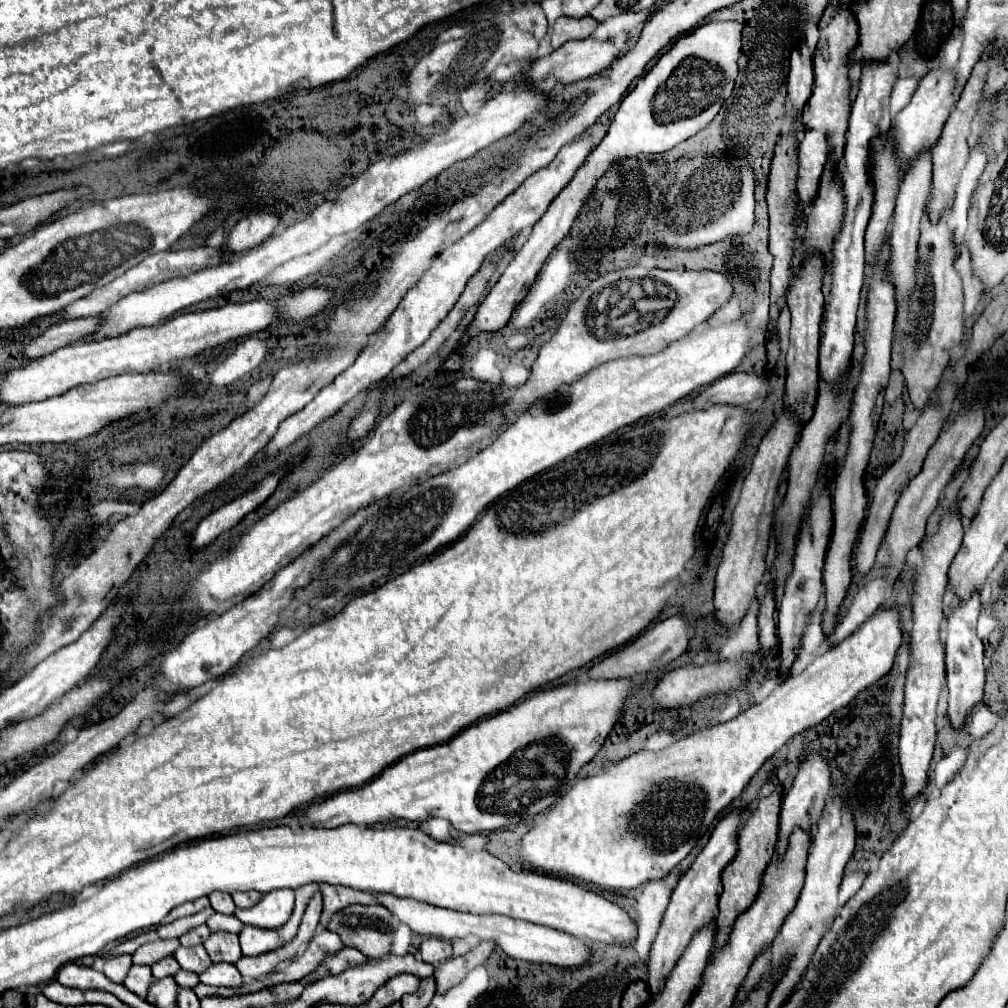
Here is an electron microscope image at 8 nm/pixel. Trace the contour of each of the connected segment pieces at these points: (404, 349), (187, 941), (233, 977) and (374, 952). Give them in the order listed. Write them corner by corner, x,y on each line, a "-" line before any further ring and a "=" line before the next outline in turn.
580,137
578,141
572,141
570,145
566,145
566,149
562,149
562,153
558,153
558,157
546,169
540,169
538,173
534,173
534,177
528,177
516,189
516,193
506,197
506,201
502,201
502,205
496,205
494,211
490,213
490,217
486,217
486,221
476,225
470,233
466,233
454,245
446,247
434,259
432,267
422,275
422,279
404,295
404,299
400,301
396,311
390,315
390,319
378,329
378,333
374,333
374,337
362,349
362,353
358,355
354,365
350,365
344,373
340,373
330,385
320,389
320,393
314,397
314,401
310,401
302,411
290,415
280,425
278,433
274,435
274,441
270,441
270,445
266,449
266,457
274,457
280,449
292,445
298,437
308,433
312,427
316,427
324,419
332,417
342,405
346,405
362,389
368,389
374,383
386,379
390,375
390,371
400,361
404,361
414,349
418,349
430,337
430,333
436,329
436,325
448,315
448,311
454,307
454,303
462,295
468,279
478,273
482,263
494,251
502,249
522,229
532,227
546,213
548,205
572,181
578,167
590,155
590,147
592,147
592,141
588,137
=
198,925
194,929
190,929
188,933
184,933
180,937
180,943
182,945
200,945
202,941
206,941
206,937
210,935
210,929
206,925
=
212,963
204,973
200,973
200,981
218,987
238,987
242,983
242,975
232,963
=
348,905
336,911
328,923
328,929
338,933
346,947
354,947
362,951
370,959
378,959
390,953
392,933
398,929
396,917
382,905

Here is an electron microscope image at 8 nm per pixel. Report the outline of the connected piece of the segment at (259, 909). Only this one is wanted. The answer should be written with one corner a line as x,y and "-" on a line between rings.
276,889
276,891
264,893
262,899
254,907
236,909
234,915
246,925
274,929
288,921
292,909
294,909
294,891

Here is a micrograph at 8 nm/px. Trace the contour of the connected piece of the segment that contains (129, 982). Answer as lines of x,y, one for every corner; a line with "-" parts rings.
132,965
130,971
128,971
128,975
126,975
124,985
126,985
132,993
136,993
136,995
140,995
142,999
146,999
146,991
148,991
152,979
154,979
154,977
152,977
152,969
150,969
148,965

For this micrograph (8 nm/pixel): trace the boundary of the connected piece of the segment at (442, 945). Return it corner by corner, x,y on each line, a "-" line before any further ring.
430,937
420,945
420,953
426,963
436,965
436,961
446,961
452,957
452,943
444,941
444,939

